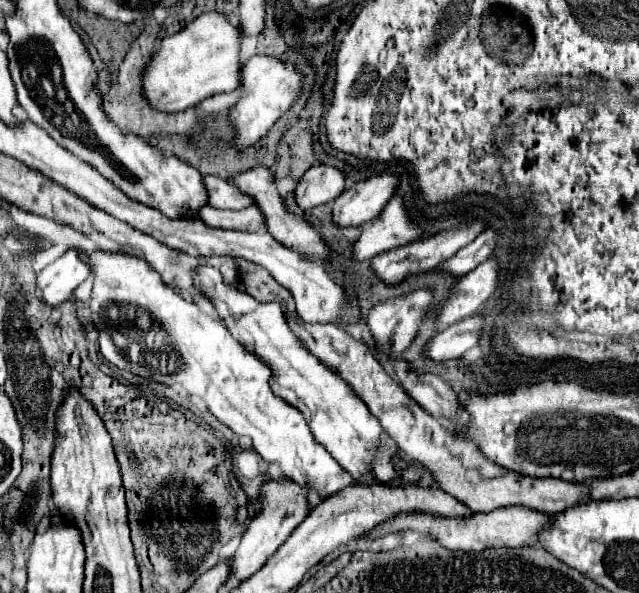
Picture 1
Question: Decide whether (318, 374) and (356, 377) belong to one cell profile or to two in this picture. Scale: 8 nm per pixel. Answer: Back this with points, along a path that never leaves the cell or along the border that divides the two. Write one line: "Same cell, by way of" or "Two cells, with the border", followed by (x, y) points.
Two cells, with the border (313, 356), (317, 358), (317, 361), (332, 369), (342, 380), (345, 380), (358, 397)

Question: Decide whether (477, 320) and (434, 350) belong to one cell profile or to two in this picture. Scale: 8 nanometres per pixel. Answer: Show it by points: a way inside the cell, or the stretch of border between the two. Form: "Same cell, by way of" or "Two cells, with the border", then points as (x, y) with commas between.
Same cell, by way of (456, 329)

